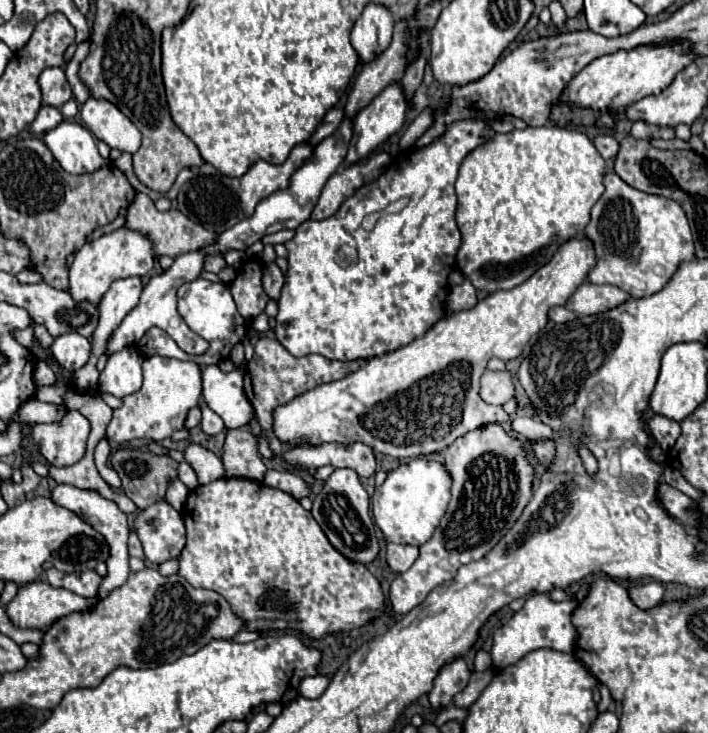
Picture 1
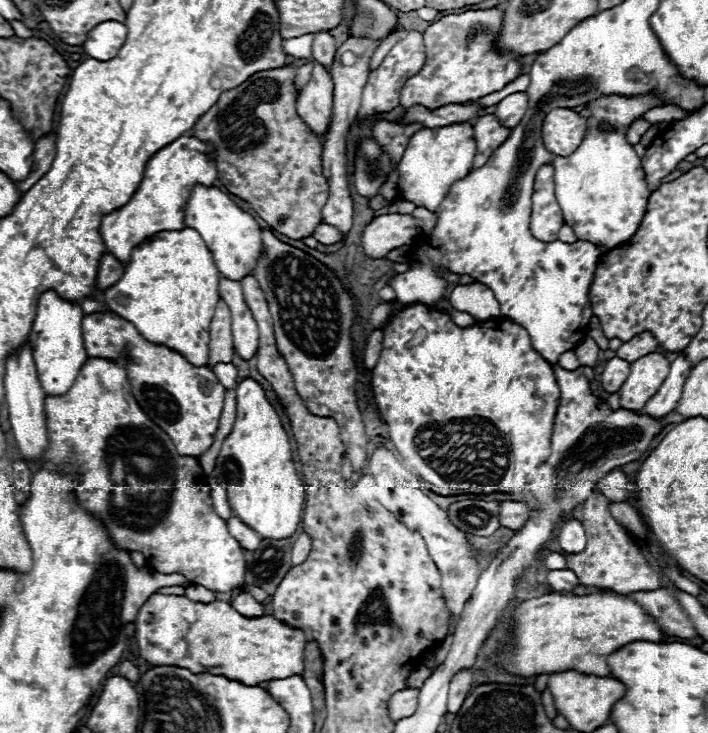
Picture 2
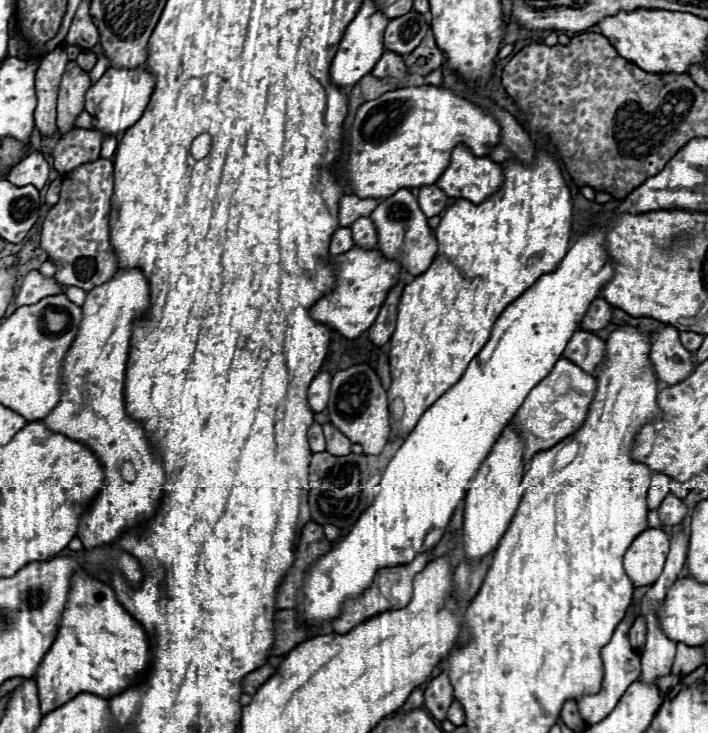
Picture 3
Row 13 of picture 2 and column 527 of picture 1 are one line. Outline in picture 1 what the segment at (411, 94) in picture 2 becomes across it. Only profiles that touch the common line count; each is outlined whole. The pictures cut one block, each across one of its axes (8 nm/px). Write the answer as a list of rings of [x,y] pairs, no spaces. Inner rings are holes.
[[[488,424],[478,430],[468,432],[466,436],[458,438],[454,444],[450,444],[444,452],[446,456],[446,472],[452,476],[452,498],[448,504],[446,514],[442,516],[440,524],[436,526],[434,536],[420,546],[420,556],[412,564],[410,570],[398,574],[390,586],[390,602],[392,610],[396,614],[408,614],[412,608],[420,606],[426,596],[440,584],[454,580],[454,574],[460,566],[480,560],[488,550],[492,550],[498,540],[514,526],[514,522],[520,518],[524,506],[528,504],[532,496],[532,466],[526,460],[524,448],[520,440],[514,440],[502,426]]]

